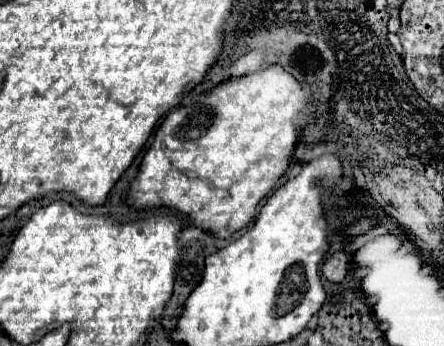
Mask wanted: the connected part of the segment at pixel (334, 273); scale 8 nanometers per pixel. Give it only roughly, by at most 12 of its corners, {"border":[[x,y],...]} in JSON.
{"border":[[333,253],[323,265],[323,275],[335,283],[349,271],[349,255]]}

